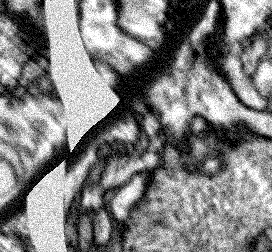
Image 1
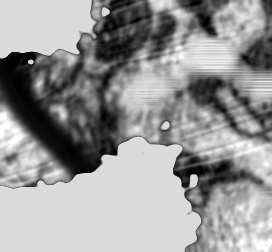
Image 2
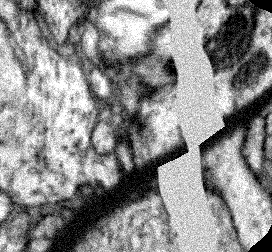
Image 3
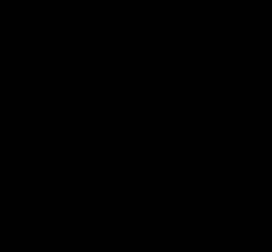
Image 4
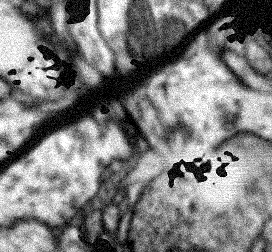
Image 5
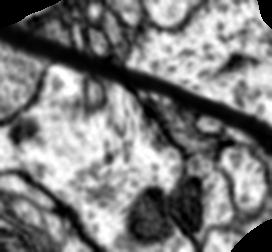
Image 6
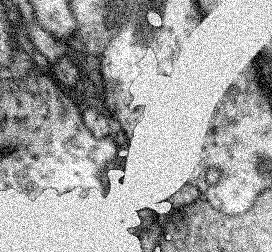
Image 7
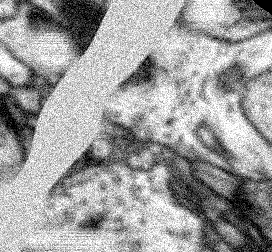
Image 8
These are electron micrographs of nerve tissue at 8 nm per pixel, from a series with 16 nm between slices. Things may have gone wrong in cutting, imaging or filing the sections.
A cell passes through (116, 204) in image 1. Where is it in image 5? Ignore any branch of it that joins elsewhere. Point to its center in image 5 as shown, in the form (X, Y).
(135, 190)

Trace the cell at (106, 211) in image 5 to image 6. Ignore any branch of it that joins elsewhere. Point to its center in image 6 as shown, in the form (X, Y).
(96, 40)

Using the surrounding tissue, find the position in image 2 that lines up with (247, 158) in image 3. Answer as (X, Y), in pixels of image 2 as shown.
(248, 130)

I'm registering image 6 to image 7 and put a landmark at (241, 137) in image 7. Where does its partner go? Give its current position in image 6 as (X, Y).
(68, 158)

